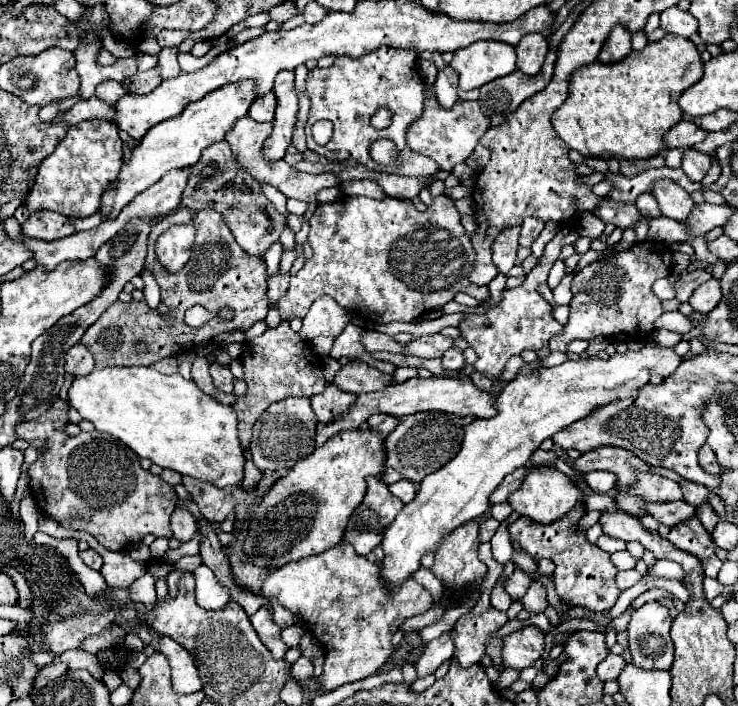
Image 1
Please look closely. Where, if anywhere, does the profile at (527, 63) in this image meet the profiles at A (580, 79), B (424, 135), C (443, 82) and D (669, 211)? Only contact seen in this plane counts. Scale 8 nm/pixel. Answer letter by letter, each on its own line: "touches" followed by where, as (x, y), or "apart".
A: apart
B: apart
C: apart
D: apart

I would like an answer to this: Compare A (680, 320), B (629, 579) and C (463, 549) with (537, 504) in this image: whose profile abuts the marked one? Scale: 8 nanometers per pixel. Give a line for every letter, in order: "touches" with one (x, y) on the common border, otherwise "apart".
A: apart
B: apart
C: apart

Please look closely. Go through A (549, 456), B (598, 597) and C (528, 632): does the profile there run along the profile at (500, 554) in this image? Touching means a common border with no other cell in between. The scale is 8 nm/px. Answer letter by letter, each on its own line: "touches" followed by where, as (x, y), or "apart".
A: apart
B: touches (509, 538)
C: apart

